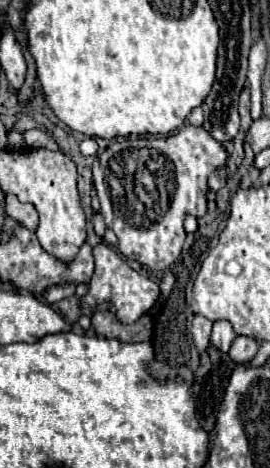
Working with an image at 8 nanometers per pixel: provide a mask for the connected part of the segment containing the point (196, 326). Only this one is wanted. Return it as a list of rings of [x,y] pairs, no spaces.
[[[195,316],[193,318],[193,328],[191,328],[191,334],[193,334],[193,340],[195,340],[195,346],[199,352],[203,352],[207,346],[209,346],[209,340],[211,340],[211,328],[213,324],[205,318],[205,316]]]

